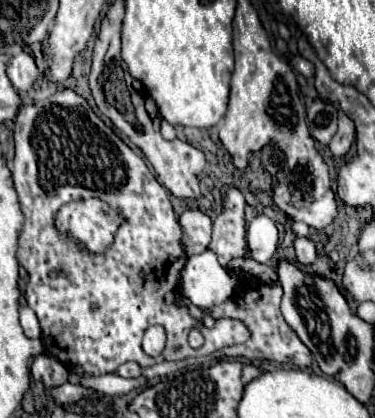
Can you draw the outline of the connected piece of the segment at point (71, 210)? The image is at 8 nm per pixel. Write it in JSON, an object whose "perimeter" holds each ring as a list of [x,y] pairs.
{"perimeter":[[[101,199],[67,203],[57,213],[57,227],[77,237],[89,251],[105,251],[113,241],[117,223],[117,213]]]}

